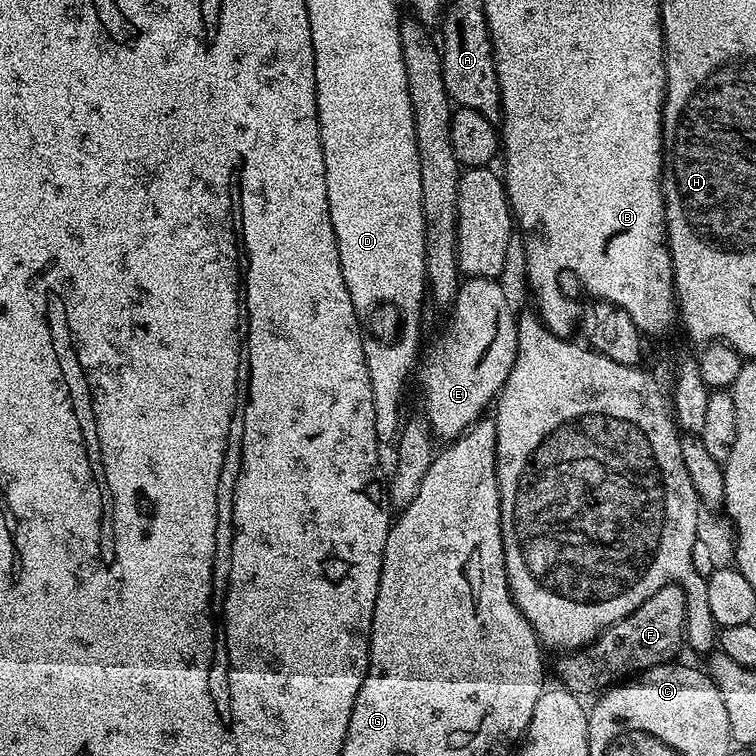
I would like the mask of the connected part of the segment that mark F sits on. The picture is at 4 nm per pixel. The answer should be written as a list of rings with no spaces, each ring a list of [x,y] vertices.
[[[675,582],[662,586],[658,594],[646,598],[638,610],[634,610],[617,624],[603,629],[600,635],[583,648],[568,650],[556,664],[559,683],[581,698],[599,694],[631,677],[647,672],[649,668],[677,659],[676,651],[685,643],[686,598]]]

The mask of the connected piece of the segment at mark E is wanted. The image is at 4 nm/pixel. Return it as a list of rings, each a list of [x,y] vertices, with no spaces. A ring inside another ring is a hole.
[[[478,278],[465,279],[460,285],[456,300],[447,313],[448,325],[444,333],[428,348],[428,353],[421,355],[418,367],[414,372],[414,380],[420,383],[420,400],[424,403],[422,415],[428,420],[433,437],[441,441],[451,442],[461,436],[468,427],[489,411],[490,405],[504,389],[506,378],[516,361],[516,321],[517,313],[512,313],[512,304],[504,293],[499,279]]]

